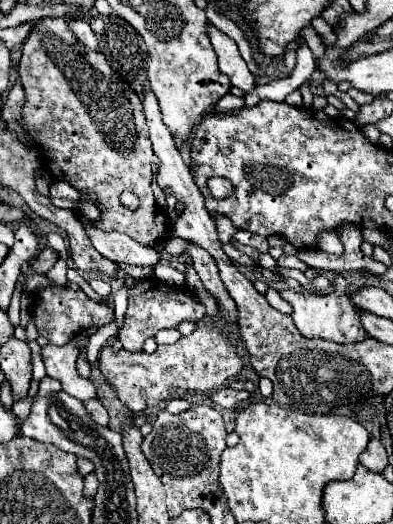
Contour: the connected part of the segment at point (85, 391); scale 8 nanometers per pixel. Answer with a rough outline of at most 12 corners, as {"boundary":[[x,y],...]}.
{"boundary":[[76,339],[44,345],[46,375],[80,401],[96,397],[92,381],[76,369]]}

